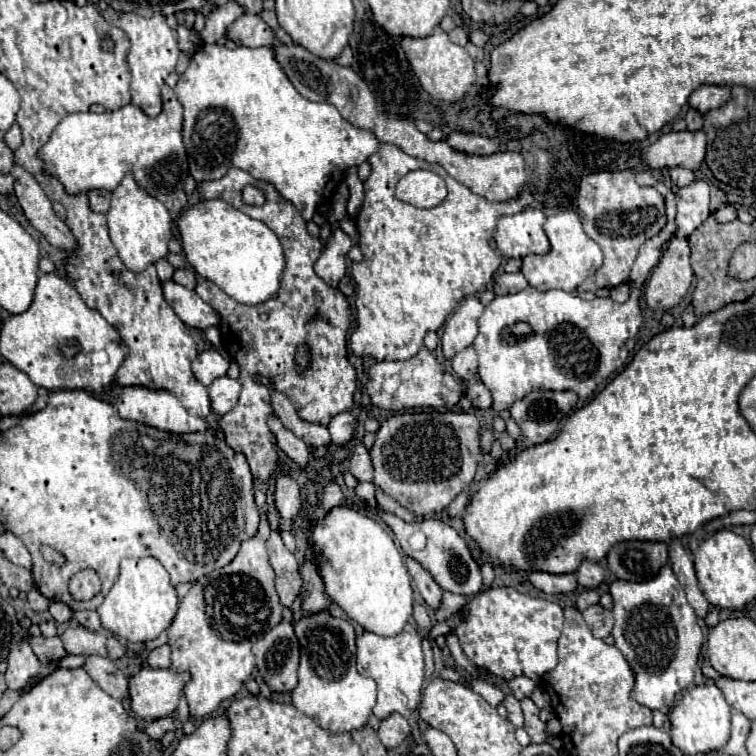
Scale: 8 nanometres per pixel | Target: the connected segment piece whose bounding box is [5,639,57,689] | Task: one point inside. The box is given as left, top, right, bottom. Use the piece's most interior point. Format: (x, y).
(22, 664)

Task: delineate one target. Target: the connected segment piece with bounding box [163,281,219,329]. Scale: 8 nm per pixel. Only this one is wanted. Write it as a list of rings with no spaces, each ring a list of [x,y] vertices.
[[[165,281],[163,295],[185,325],[207,329],[219,323],[219,315],[215,313],[215,309],[209,307],[195,291],[183,285],[177,285],[175,281]]]

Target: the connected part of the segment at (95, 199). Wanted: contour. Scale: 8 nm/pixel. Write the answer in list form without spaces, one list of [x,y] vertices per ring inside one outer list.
[[[93,189],[87,193],[89,197],[89,205],[95,213],[107,213],[109,211],[109,203],[111,203],[111,193],[109,191],[99,191],[99,189]]]

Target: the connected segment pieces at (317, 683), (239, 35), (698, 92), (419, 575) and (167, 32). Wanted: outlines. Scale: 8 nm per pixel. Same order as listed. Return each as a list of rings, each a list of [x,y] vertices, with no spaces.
[[[317,611],[301,617],[293,629],[301,645],[299,685],[291,693],[293,705],[333,733],[363,727],[375,705],[377,685],[373,679],[359,675],[355,669],[353,625],[329,611]]]
[[[249,13],[239,17],[227,29],[227,37],[237,45],[245,45],[245,47],[263,47],[277,43],[273,29],[261,19],[261,15],[249,15]]]
[[[701,85],[695,89],[689,97],[689,105],[697,109],[699,113],[707,113],[711,109],[717,109],[725,105],[731,99],[731,87],[721,87],[721,85]]]
[[[407,559],[407,569],[409,569],[409,575],[413,577],[413,581],[415,581],[415,585],[417,585],[417,591],[419,591],[421,597],[425,599],[425,603],[427,603],[431,609],[439,609],[443,589],[435,583],[435,579],[431,577],[431,573],[425,571],[425,569],[423,569],[417,561],[413,561],[413,559]]]
[[[117,13],[117,27],[121,27],[129,41],[131,49],[127,53],[127,63],[131,67],[133,79],[131,79],[131,97],[137,107],[141,107],[147,115],[155,117],[161,113],[161,85],[163,79],[175,71],[179,47],[177,47],[177,33],[167,25],[163,15],[153,17],[141,17],[137,13]]]

